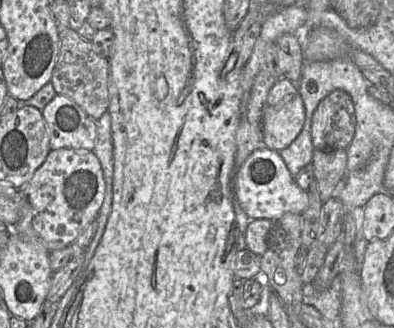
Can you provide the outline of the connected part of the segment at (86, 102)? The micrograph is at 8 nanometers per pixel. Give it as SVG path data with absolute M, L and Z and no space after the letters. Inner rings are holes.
M72 27L59 32L59 55L50 81L56 94L72 99L96 121L109 109L108 76L109 60L94 51L91 41L83 39Z

